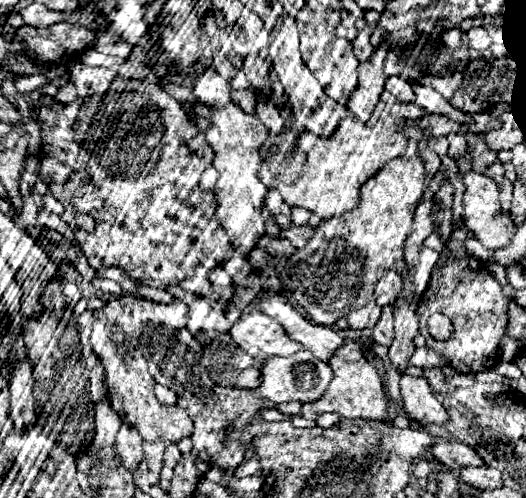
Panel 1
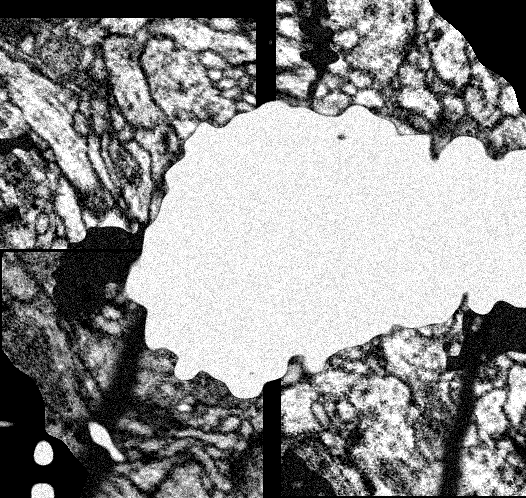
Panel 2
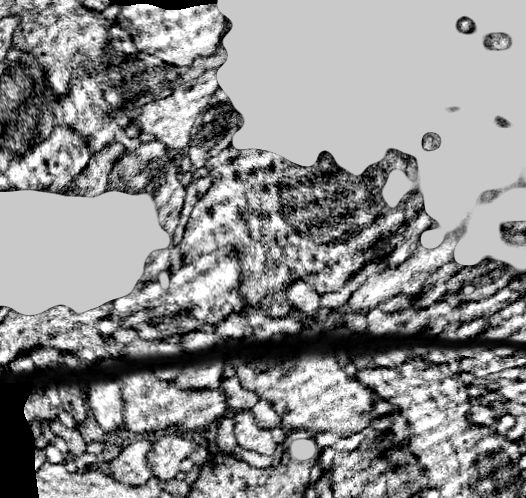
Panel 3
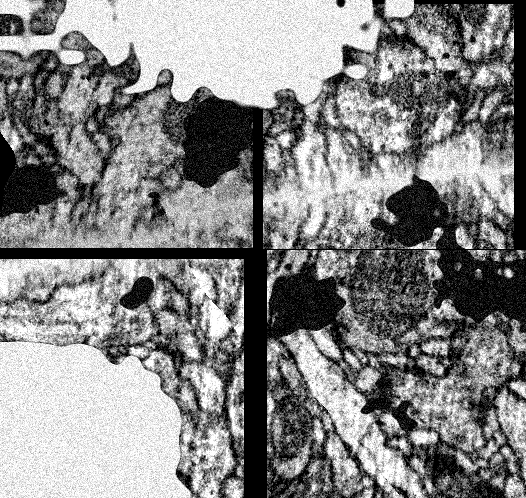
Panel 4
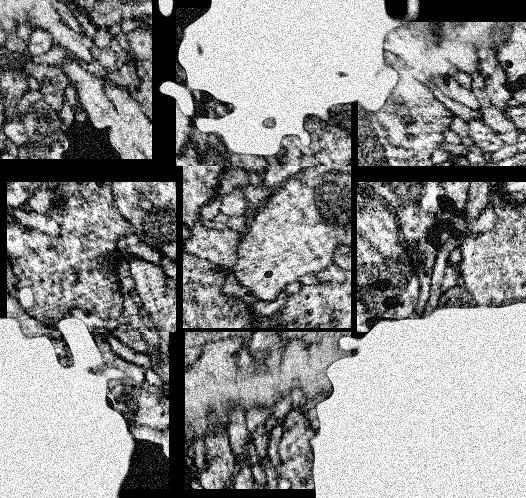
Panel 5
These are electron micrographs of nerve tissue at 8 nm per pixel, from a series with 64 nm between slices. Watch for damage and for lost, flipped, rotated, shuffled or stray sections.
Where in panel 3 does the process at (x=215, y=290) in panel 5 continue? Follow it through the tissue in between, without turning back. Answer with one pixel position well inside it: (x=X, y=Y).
(x=379, y=472)

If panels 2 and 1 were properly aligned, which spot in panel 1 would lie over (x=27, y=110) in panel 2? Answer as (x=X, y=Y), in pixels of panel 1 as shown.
(x=218, y=148)

